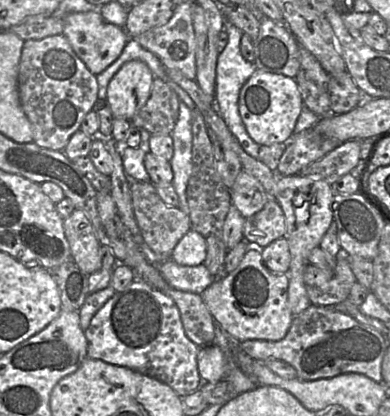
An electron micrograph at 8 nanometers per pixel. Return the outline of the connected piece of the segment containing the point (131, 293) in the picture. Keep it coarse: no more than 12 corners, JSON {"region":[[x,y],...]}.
{"region":[[136,279],[96,312],[87,357],[203,384],[172,298]]}

